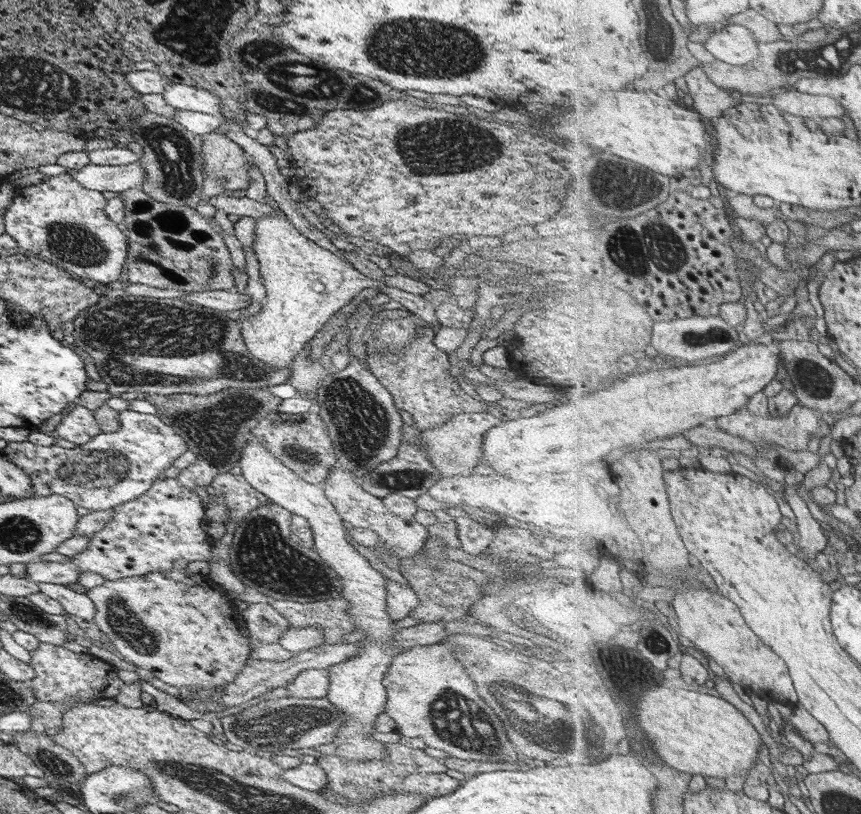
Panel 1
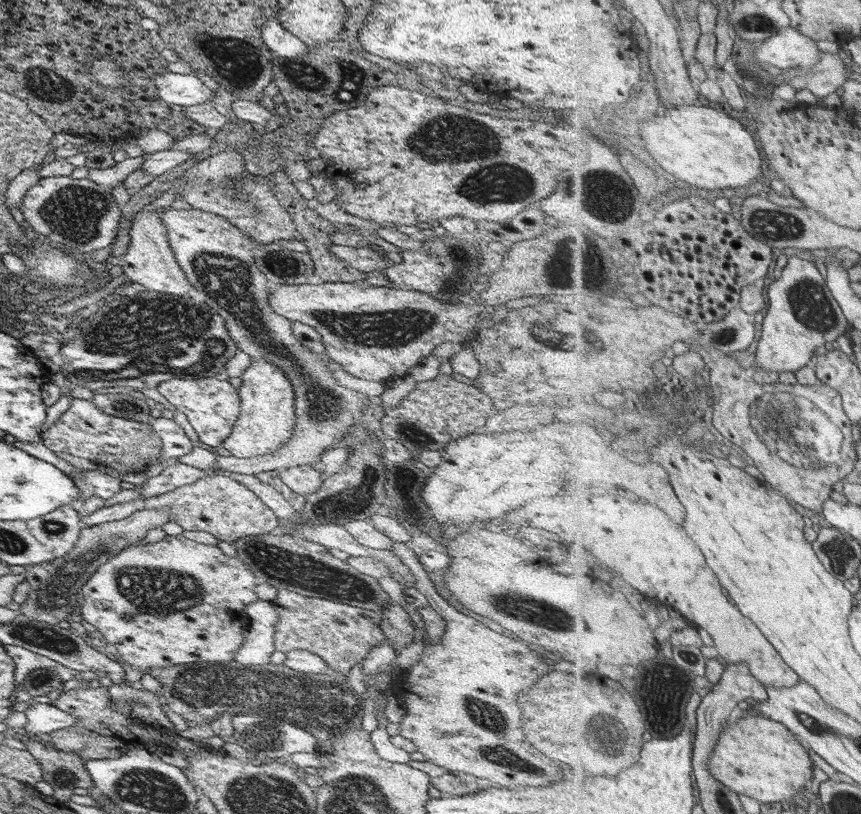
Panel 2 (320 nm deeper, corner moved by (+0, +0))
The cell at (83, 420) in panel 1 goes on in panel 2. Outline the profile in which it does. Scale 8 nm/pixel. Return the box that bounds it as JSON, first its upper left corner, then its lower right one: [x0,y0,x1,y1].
[39,398,160,469]

